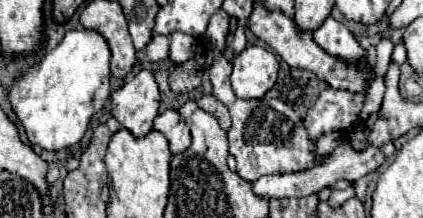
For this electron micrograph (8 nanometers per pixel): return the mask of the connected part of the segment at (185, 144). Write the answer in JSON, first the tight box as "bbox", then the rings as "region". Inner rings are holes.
{"bbox":[154,109,190,153],"region":[[[166,109],[154,119],[154,129],[164,133],[172,153],[182,153],[190,147],[190,129],[176,109]]]}

